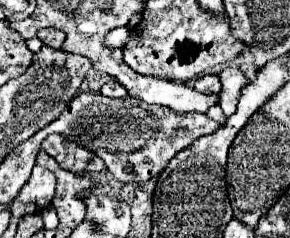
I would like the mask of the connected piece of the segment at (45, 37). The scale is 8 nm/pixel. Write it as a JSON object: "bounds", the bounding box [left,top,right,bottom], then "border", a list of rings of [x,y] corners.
{"bounds":[36,28,64,48],"border":[[[42,28],[38,34],[36,34],[44,44],[48,44],[48,46],[52,46],[52,48],[62,48],[62,44],[64,44],[64,32],[60,32],[60,30],[56,30],[56,28]]]}

